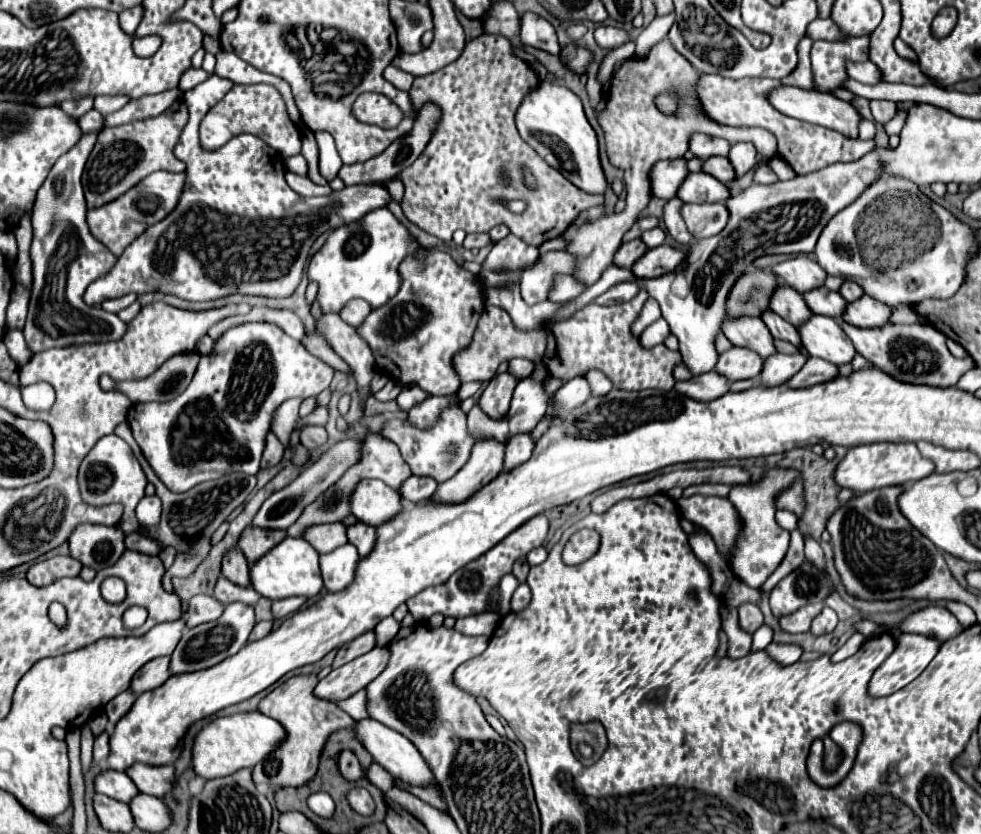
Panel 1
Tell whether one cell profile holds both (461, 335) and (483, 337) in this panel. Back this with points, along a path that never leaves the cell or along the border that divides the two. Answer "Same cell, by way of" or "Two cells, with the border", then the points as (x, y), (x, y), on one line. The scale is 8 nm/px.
Two cells, with the border (461, 383), (458, 373), (453, 367), (453, 357), (472, 342), (478, 320), (485, 306)

